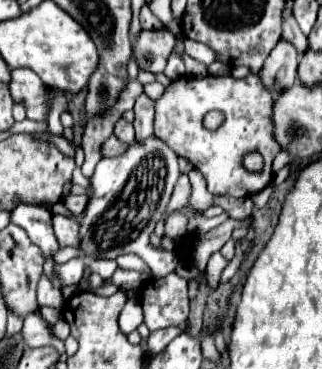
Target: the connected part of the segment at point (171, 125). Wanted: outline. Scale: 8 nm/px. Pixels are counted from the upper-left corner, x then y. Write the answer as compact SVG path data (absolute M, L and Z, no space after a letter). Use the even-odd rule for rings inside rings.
M248 75L244 79L228 77L182 77L174 81L172 87L156 101L156 119L154 119L154 133L164 137L172 149L180 157L186 157L208 181L208 191L218 195L232 195L232 197L250 197L260 189L268 187L274 171L272 161L274 155L280 151L280 145L272 141L272 95L262 85L258 75ZM218 109L226 115L226 121L220 129L208 131L202 125L202 119L208 111ZM248 151L258 151L264 157L264 171L262 173L248 173L242 167L242 157Z

